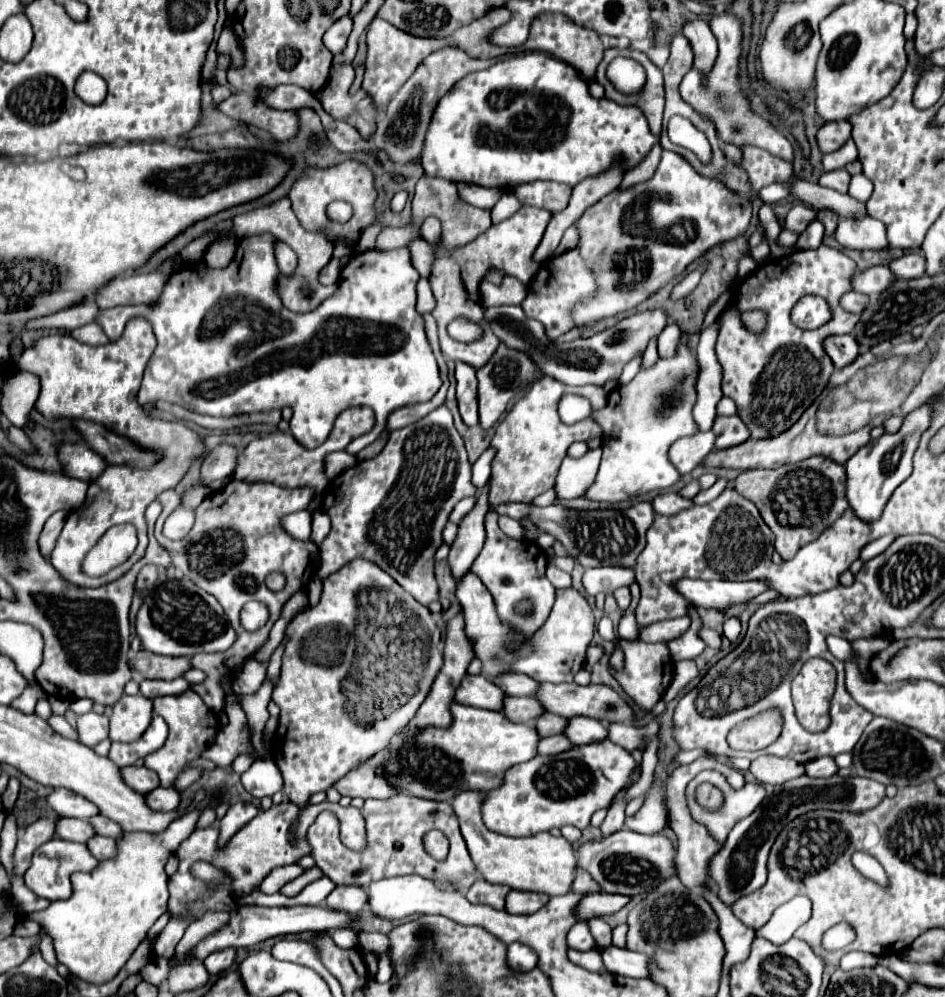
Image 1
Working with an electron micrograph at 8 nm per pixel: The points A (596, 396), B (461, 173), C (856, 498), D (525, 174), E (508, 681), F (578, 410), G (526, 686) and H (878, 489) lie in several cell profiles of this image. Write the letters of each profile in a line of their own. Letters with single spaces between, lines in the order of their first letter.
A
B D
C H
E G
F

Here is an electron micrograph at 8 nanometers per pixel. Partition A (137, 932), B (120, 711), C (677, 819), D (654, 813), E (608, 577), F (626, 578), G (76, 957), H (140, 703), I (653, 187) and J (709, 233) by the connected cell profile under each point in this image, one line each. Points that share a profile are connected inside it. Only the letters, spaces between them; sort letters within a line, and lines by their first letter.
A G
B H
C
D
E F
I J

